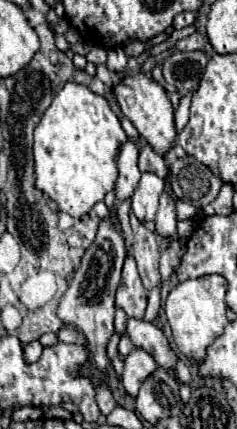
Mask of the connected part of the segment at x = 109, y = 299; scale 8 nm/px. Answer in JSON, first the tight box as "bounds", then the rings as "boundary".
{"bounds":[58,216,126,372],"boundary":[[[106,216],[100,226],[96,240],[86,248],[82,256],[80,268],[74,272],[74,280],[70,282],[68,290],[64,292],[60,306],[58,306],[58,316],[66,326],[78,328],[86,338],[88,338],[88,354],[90,362],[98,372],[106,372],[108,368],[108,356],[106,356],[106,344],[114,332],[114,294],[120,284],[120,272],[122,264],[126,258],[126,248],[124,248],[124,238],[122,234],[112,226],[110,216]]]}

